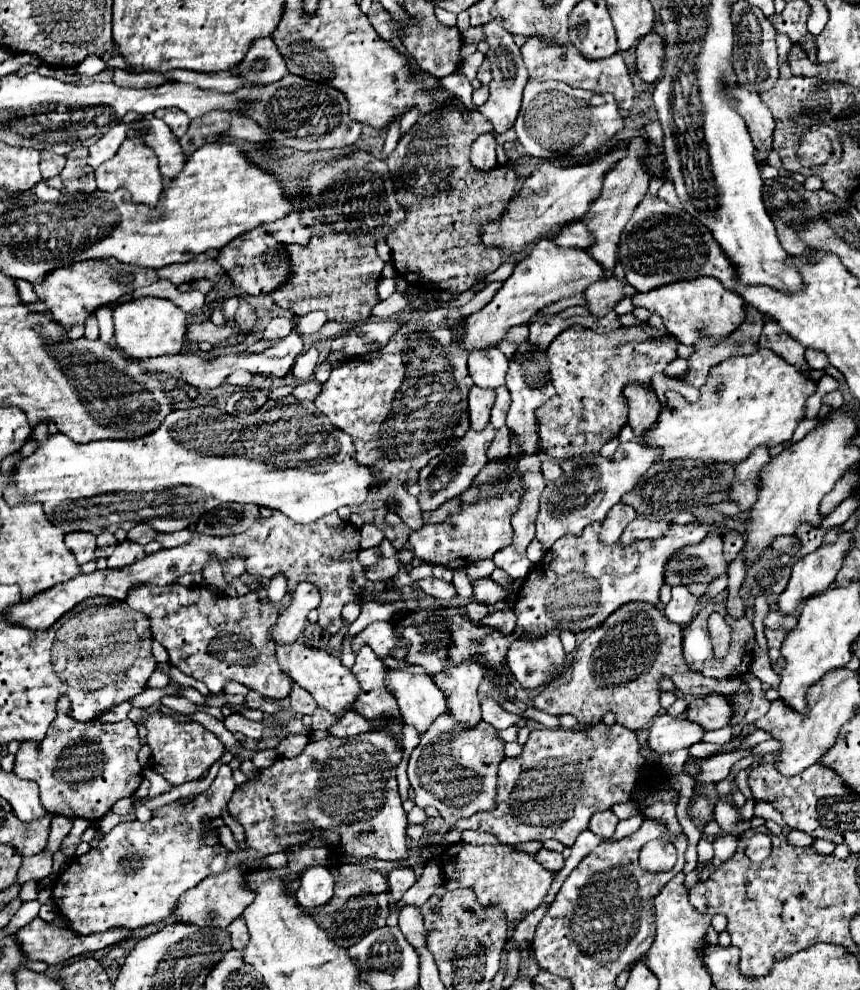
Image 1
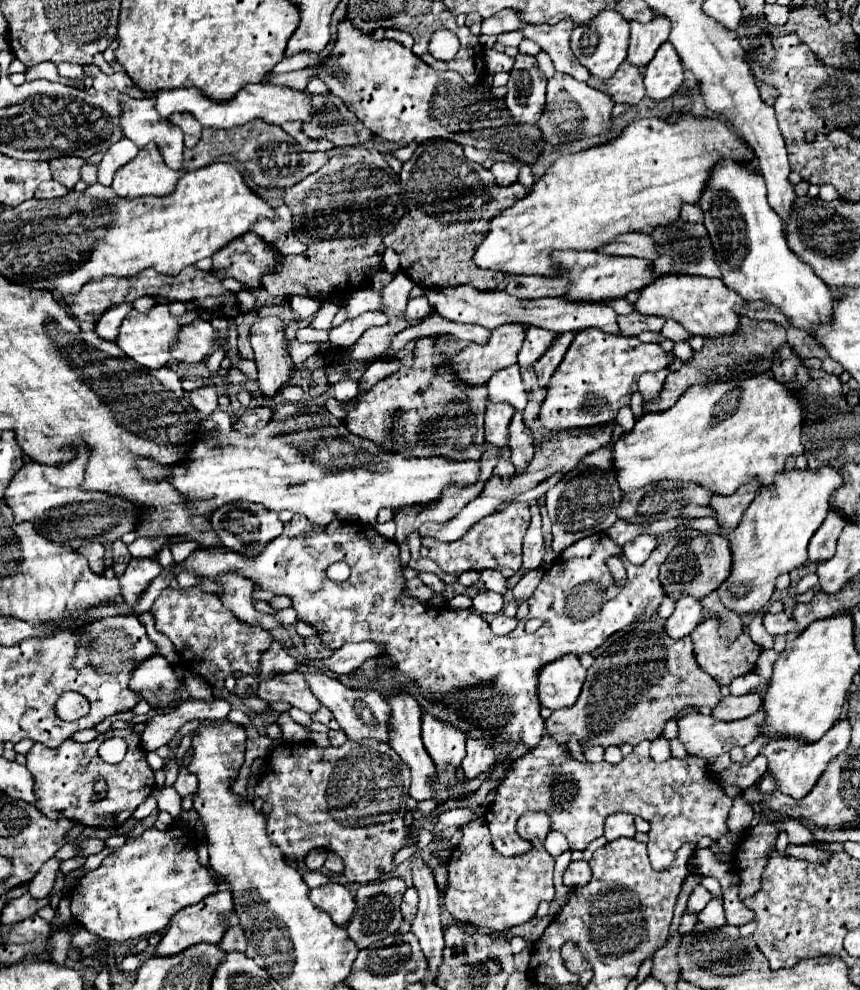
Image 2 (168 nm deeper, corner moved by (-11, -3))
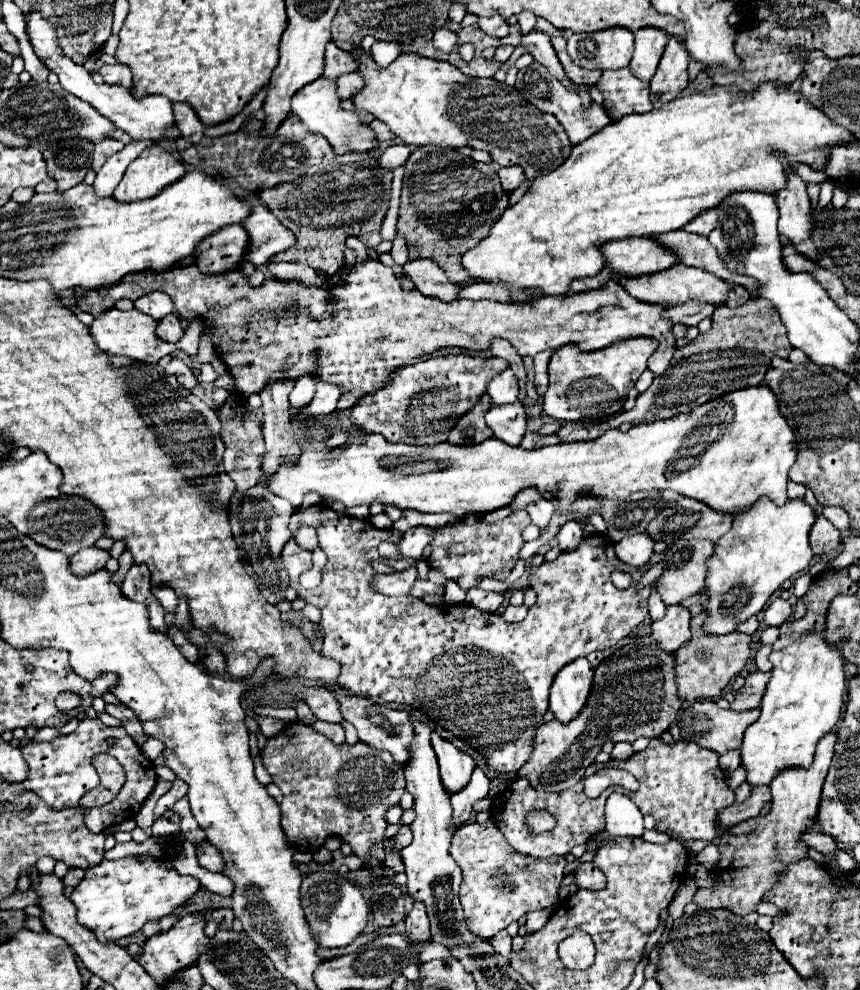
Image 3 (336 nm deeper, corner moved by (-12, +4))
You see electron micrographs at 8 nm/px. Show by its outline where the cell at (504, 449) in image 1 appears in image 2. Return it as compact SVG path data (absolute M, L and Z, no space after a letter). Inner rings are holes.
M500 459L493 470L493 475L498 475L502 479L508 479L515 473L515 467L509 460Z

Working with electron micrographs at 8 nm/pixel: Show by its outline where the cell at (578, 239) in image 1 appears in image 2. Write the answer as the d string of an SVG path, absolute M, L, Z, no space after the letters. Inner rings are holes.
M624 233L616 241L606 243L596 249L598 253L618 255L618 257L642 257L642 259L656 259L654 241L648 233Z

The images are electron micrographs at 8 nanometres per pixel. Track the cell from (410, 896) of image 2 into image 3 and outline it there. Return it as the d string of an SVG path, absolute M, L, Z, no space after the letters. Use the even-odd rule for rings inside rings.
M413 904L405 918L405 934L411 944L421 944L431 938L429 934L429 918L427 912L423 912L423 904Z

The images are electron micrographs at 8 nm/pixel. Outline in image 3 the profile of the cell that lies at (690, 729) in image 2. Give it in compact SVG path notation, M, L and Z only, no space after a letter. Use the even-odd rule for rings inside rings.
M695 700L693 706L689 710L685 710L681 714L679 726L681 726L681 736L683 740L689 742L697 742L703 748L709 748L717 754L725 754L729 750L741 748L743 742L743 734L747 730L749 724L753 724L759 718L761 710L743 710L743 712L735 712L735 710L723 710L717 706L715 700Z

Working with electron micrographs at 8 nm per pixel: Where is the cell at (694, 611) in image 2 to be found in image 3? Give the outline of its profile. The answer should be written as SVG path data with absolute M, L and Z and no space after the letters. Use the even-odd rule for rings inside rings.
M679 604L667 606L665 616L651 624L651 638L659 644L661 650L675 654L691 638L689 620L691 620L691 614L687 608Z

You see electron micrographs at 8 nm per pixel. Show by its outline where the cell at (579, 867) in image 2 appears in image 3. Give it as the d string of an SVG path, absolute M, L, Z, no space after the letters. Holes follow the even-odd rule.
M583 862L575 874L575 884L585 890L603 890L607 886L607 878L595 864Z

